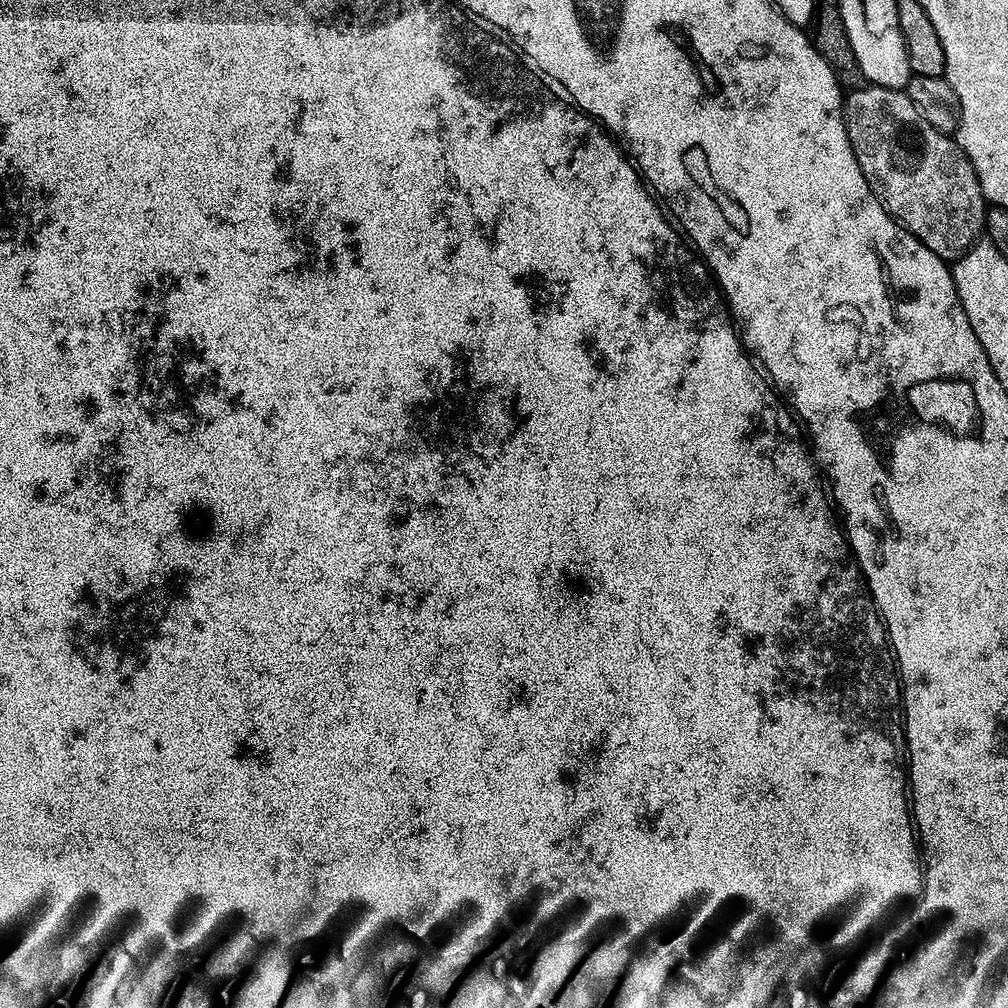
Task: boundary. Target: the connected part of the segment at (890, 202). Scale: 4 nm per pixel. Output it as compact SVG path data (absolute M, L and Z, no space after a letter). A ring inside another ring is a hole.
M865 86L849 91L846 96L846 123L848 126L848 140L852 143L852 149L856 155L858 166L862 170L862 174L867 178L868 184L872 187L872 191L880 197L883 205L887 208L888 213L893 216L900 224L904 225L910 234L914 234L931 252L938 254L940 259L945 262L953 262L961 259L973 247L972 244L976 239L981 239L984 232L984 213L986 211L986 201L984 192L980 188L980 183L976 177L974 166L968 161L964 151L960 145L956 143L951 135L939 132L937 128L932 128L930 122L926 122L926 118L918 110L918 106L914 106L914 102L908 97L907 91L898 88L878 88L875 86Z

